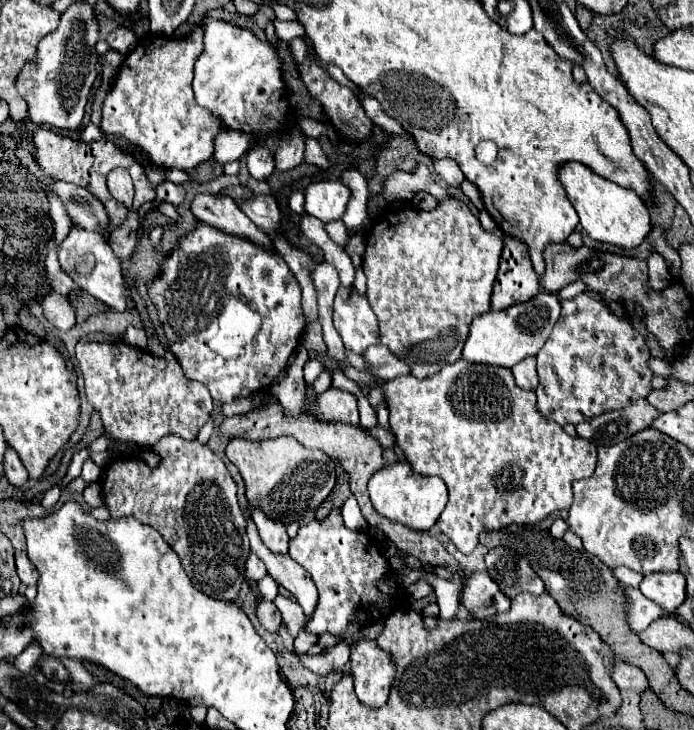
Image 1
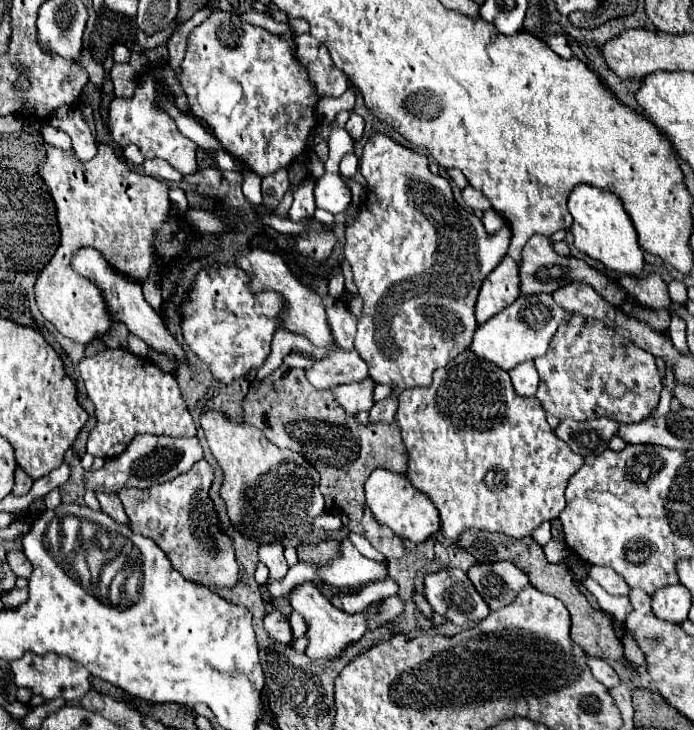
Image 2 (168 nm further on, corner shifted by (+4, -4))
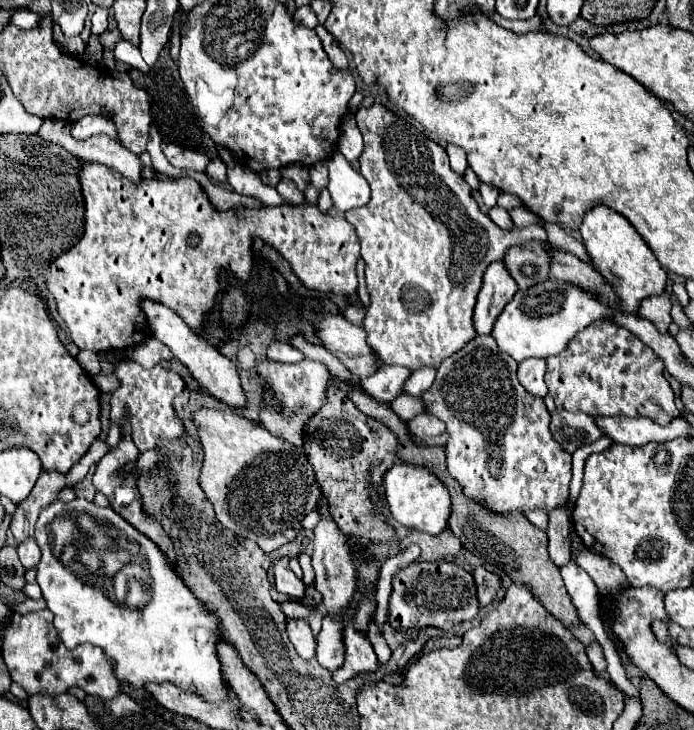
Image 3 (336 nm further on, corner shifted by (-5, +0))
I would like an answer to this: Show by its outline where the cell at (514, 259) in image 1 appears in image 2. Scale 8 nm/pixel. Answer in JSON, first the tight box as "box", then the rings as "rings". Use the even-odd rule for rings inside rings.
{"box":[476,256,520,324],"rings":[[[506,256],[488,278],[484,278],[478,302],[476,302],[476,322],[484,324],[488,318],[496,316],[508,304],[520,296],[520,276],[518,262]]]}

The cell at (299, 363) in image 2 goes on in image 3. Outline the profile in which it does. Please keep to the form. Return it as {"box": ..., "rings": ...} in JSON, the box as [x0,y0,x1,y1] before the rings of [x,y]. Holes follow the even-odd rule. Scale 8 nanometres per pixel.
{"box":[267,342,305,362],"rings":[[[273,342],[267,348],[267,358],[275,360],[275,362],[297,362],[305,356],[303,356],[303,352],[299,352],[295,346],[291,346],[287,342]]]}

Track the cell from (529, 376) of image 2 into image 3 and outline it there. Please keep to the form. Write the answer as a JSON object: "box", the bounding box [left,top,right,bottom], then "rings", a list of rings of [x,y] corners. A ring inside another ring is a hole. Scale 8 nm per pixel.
{"box":[519,358,547,398],"rings":[[[527,358],[525,362],[519,364],[519,382],[521,386],[533,394],[533,396],[541,396],[545,398],[547,396],[547,386],[545,386],[545,360],[543,358]]]}

